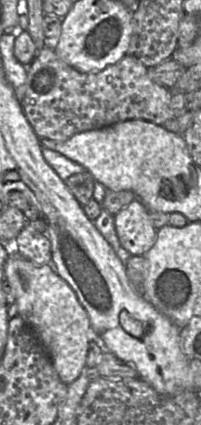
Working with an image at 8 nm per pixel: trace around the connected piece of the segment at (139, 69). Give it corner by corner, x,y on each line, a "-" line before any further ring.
52,45
38,51
28,66
25,82
25,95
21,106
28,122
40,139
65,141
73,135
92,129
99,129
121,121
143,119
157,125
163,125
173,119
170,108
173,92
148,76
148,68
137,58
125,55
117,63
97,72
80,72
62,61

